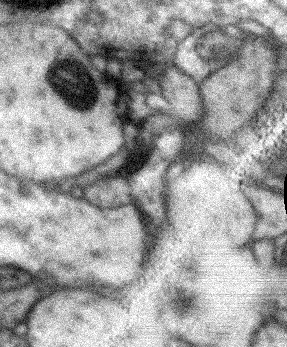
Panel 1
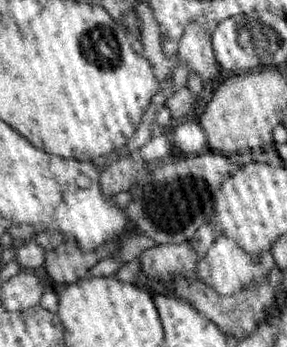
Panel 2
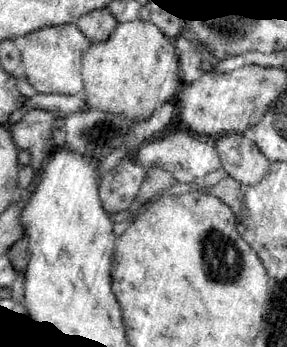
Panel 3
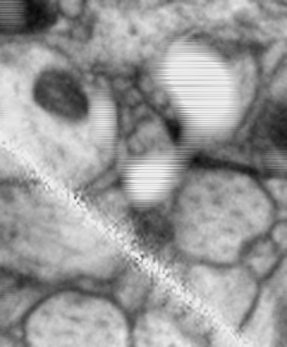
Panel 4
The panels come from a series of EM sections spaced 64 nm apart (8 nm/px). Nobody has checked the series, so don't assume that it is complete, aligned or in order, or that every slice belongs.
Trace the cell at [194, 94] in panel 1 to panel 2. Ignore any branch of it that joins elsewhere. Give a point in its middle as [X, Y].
[194, 45]

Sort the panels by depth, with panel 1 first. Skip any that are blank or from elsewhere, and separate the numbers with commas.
1, 4, 3, 2

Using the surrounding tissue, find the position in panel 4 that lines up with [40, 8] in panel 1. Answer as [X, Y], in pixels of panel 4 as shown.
[22, 29]

